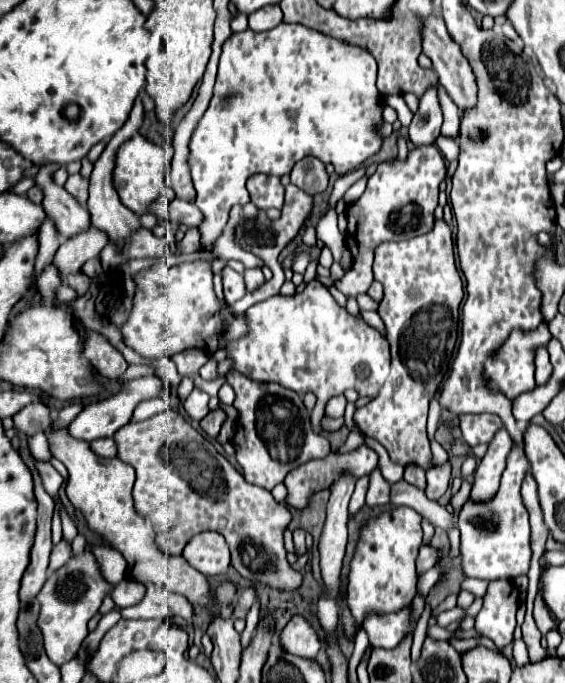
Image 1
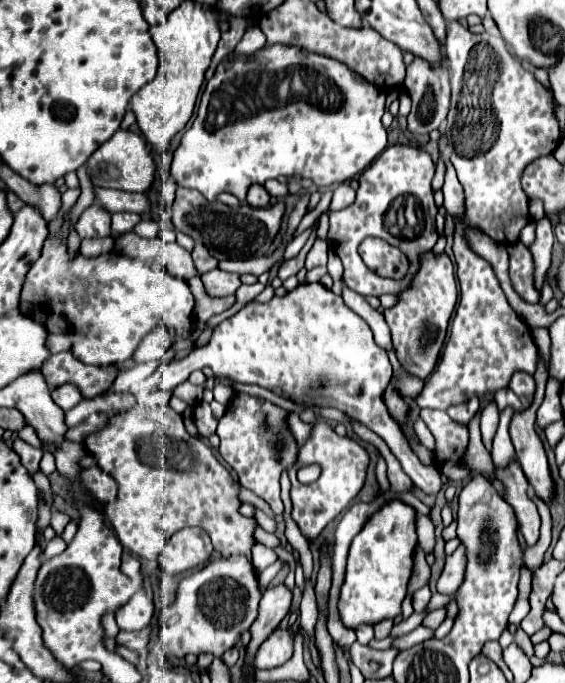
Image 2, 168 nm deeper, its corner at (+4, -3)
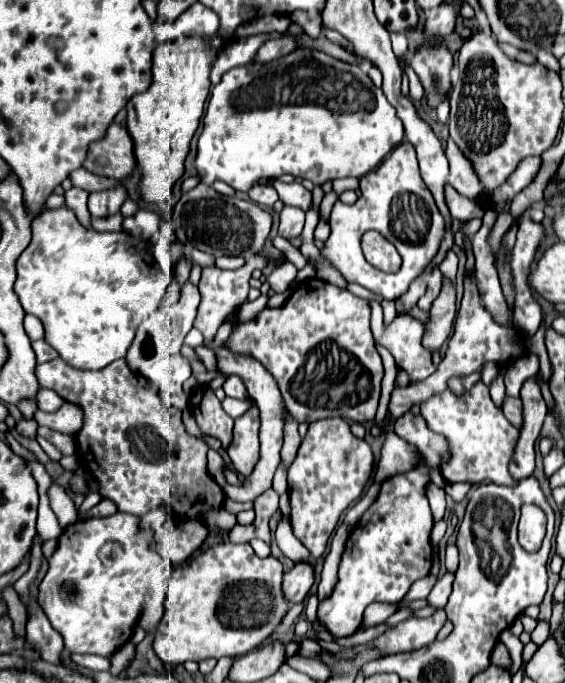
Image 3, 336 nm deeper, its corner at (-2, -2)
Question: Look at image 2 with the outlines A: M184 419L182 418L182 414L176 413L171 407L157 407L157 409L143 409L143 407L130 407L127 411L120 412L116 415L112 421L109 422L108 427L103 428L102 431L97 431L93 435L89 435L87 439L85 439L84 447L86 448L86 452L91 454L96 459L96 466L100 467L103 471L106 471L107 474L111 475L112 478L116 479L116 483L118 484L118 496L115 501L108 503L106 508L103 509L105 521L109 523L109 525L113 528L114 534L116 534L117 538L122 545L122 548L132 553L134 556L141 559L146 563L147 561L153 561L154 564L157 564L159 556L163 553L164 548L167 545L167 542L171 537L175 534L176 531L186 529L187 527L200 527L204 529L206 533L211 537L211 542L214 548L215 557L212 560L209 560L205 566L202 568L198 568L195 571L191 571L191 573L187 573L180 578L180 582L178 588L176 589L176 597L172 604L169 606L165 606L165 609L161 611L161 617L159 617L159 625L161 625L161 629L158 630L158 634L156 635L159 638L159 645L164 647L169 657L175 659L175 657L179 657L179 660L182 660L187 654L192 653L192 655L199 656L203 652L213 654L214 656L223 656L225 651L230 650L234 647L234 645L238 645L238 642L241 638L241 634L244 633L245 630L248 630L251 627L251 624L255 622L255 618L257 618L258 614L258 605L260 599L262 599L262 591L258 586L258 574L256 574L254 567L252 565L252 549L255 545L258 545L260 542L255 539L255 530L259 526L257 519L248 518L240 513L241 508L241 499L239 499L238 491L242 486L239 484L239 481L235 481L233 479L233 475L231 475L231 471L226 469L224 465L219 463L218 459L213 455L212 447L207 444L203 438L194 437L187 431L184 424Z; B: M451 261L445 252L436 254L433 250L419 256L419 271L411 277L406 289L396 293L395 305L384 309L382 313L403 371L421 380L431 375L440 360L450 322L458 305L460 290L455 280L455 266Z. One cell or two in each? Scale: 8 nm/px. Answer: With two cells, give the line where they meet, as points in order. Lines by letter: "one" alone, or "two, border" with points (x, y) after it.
A: two, border (217, 556), (231, 556), (238, 553), (245, 555), (250, 561)
B: one

